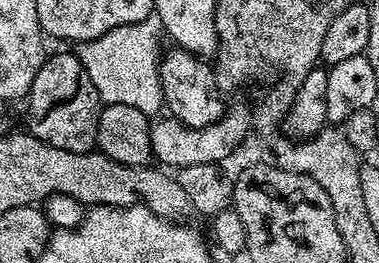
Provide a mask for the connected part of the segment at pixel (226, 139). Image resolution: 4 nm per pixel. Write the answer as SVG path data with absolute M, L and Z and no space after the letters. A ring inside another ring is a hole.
M234 107L223 114L220 121L216 121L207 127L185 127L179 119L173 117L159 118L151 126L150 140L152 141L152 153L163 168L177 169L188 165L219 165L225 164L225 159L242 143L242 138L252 131L252 115L249 110L242 107Z

